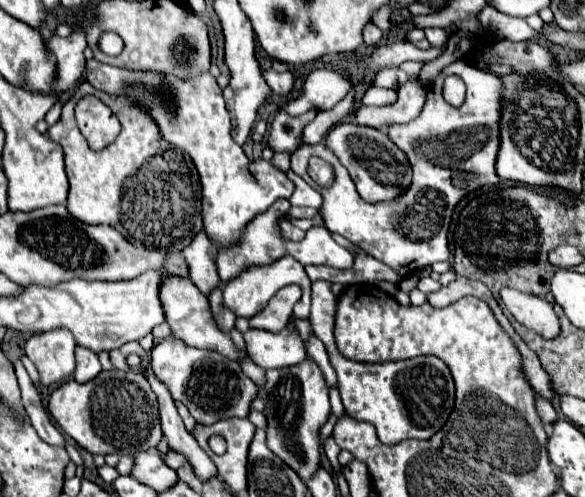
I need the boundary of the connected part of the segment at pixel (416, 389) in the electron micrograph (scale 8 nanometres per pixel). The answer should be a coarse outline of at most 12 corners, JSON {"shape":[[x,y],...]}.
{"shape":[[315,280],[313,332],[331,356],[345,412],[383,444],[431,438],[453,378],[437,356],[383,364],[333,344],[337,296]]}

